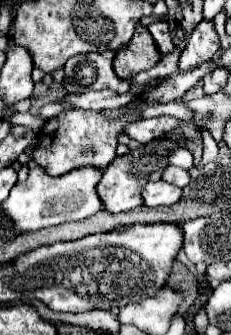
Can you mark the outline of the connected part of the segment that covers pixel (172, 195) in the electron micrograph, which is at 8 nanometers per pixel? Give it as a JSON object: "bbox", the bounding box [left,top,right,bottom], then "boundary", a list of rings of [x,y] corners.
{"bbox":[144,180,182,208],"boundary":[[[158,180],[158,182],[150,182],[146,184],[144,192],[144,204],[146,206],[152,206],[152,208],[158,208],[158,206],[172,206],[180,200],[182,196],[182,190],[174,184],[168,184],[164,180]]]}

